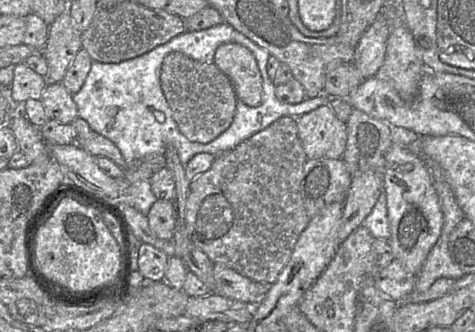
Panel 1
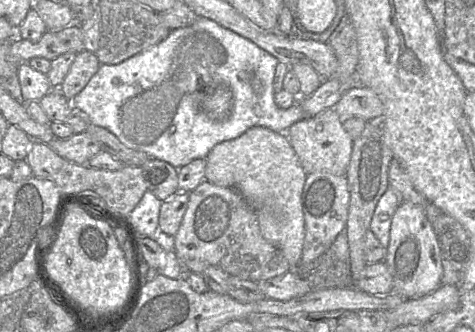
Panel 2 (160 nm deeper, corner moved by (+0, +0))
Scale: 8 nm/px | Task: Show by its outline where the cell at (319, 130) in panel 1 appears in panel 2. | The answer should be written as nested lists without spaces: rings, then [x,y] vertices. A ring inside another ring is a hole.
[[[334,108],[295,122],[286,135],[307,174],[327,172],[337,176],[346,175],[351,158],[353,140],[344,130],[341,119]]]

